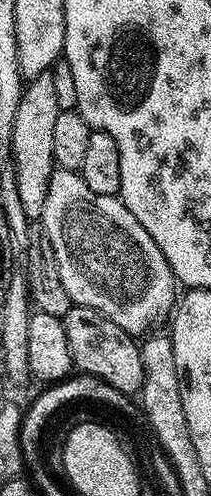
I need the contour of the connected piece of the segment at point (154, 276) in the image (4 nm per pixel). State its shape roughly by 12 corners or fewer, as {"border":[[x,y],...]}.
{"border":[[54,170],[40,222],[78,307],[145,337],[179,284],[116,195]]}

